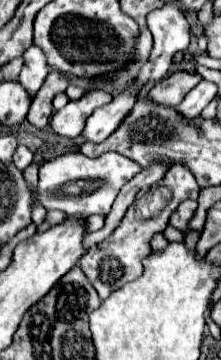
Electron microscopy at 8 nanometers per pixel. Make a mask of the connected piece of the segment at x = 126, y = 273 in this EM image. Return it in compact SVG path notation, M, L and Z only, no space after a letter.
M174 164L168 170L166 178L162 178L162 182L158 182L146 190L140 190L136 194L136 200L124 214L118 228L106 240L102 240L98 246L92 246L80 258L80 268L84 270L84 274L88 276L90 284L96 288L96 292L102 300L106 300L112 294L112 290L122 288L126 282L130 282L132 278L138 278L142 274L142 258L146 254L150 254L150 250L152 250L150 238L156 232L164 232L168 218L178 208L178 204L188 198L196 200L198 192L200 192L200 186L196 184L196 178L190 172L190 168L186 164Z

